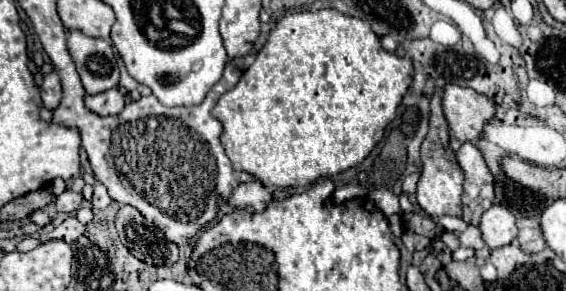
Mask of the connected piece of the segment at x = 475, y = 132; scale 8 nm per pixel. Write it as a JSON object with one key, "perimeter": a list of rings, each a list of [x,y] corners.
{"perimeter":[[[445,86],[443,112],[451,128],[451,148],[459,150],[465,142],[479,142],[483,128],[495,116],[495,102],[473,88]]]}

